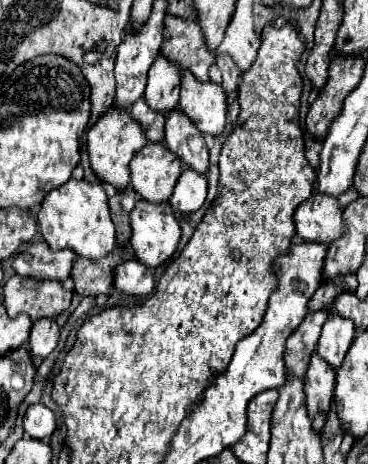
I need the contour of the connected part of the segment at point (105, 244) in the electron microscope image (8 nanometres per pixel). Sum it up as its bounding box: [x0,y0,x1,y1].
[38,179,116,261]

